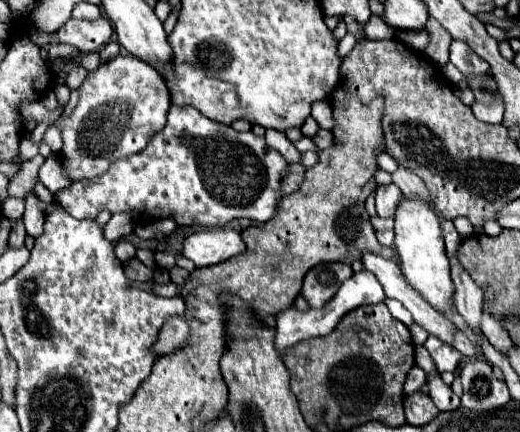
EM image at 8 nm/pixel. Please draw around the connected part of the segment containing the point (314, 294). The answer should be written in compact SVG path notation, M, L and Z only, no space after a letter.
M329 262L329 264L317 264L313 266L303 280L301 296L309 302L311 308L321 308L335 296L339 286L353 276L351 266L343 262Z

